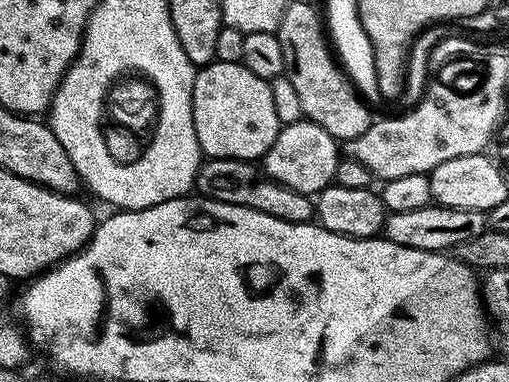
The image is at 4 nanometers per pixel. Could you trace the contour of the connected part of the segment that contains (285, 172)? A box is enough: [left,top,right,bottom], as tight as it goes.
[263,119,343,195]

